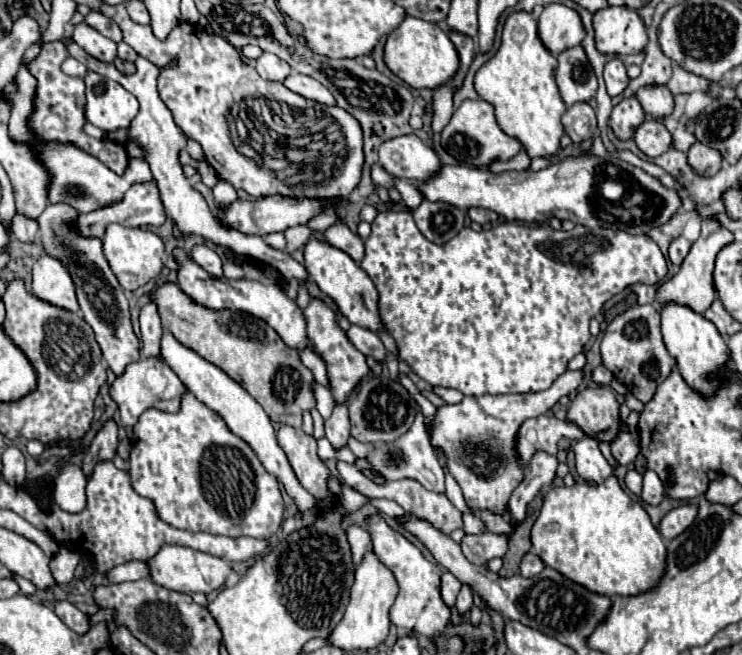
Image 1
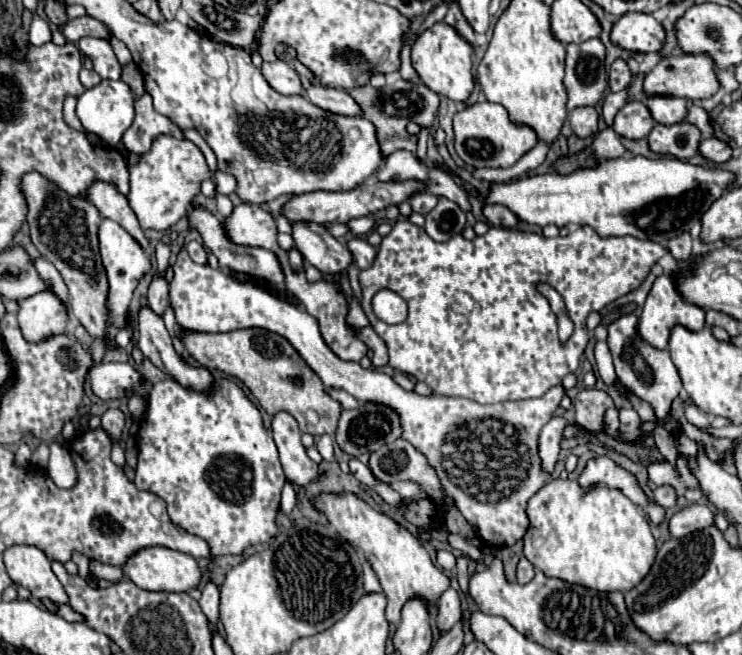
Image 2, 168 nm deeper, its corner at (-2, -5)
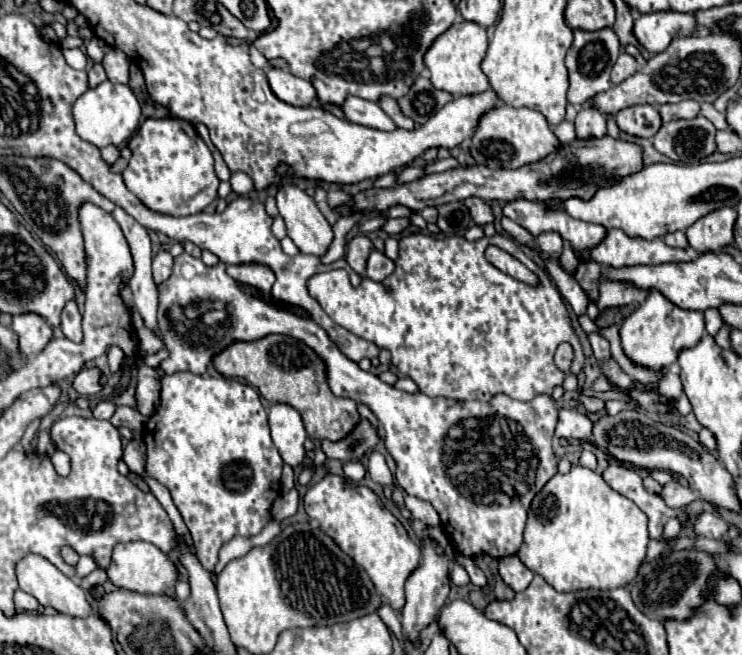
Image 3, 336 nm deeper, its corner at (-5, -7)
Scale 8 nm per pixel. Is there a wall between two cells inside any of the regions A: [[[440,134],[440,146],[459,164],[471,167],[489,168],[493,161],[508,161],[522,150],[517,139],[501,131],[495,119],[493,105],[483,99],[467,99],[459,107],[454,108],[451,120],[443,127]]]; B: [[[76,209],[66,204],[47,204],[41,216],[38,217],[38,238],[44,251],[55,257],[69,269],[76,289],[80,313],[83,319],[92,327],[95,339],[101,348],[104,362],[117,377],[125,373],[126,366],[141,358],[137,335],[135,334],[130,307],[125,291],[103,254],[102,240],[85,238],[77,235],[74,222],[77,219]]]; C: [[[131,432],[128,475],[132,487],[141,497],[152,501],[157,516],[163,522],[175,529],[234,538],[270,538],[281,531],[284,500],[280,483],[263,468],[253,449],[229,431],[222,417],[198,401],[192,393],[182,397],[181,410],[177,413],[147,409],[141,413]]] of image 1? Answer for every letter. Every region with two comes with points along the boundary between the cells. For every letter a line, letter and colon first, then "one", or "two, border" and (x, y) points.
A: one
B: one
C: one

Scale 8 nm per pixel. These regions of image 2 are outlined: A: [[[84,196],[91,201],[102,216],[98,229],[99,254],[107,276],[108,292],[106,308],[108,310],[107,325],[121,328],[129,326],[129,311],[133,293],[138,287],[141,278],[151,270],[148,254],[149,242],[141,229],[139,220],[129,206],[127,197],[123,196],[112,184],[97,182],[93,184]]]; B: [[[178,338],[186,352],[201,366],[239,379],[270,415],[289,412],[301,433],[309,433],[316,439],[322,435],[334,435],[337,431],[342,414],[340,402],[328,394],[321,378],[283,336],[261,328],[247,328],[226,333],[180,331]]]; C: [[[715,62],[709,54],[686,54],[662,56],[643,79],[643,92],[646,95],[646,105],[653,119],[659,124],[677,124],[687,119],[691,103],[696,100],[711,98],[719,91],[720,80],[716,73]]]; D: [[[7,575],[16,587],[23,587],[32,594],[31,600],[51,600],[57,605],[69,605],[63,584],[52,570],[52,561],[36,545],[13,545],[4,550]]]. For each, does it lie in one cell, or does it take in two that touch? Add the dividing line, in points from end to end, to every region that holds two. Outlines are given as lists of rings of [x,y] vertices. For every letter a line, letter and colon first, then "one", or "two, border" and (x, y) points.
A: two, border (102, 218), (108, 217), (116, 221), (145, 250)
B: one
C: two, border (646, 97), (649, 95), (675, 95), (685, 97), (691, 102)
D: one

